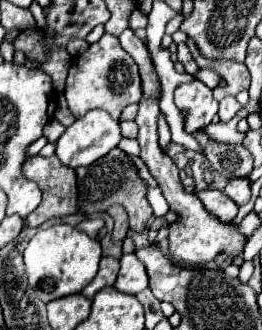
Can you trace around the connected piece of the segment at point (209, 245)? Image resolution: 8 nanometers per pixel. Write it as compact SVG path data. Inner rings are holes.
M127 28L121 36L121 46L123 50L133 56L135 64L139 66L139 74L141 74L141 88L143 88L143 96L139 100L139 112L137 112L137 126L139 126L139 146L141 146L141 158L143 162L149 166L151 176L157 180L159 188L163 190L165 200L169 202L171 210L177 212L179 222L173 222L169 228L169 252L173 256L175 262L179 264L187 264L187 266L199 266L205 264L209 260L213 260L219 252L229 252L233 256L243 254L243 246L245 246L245 238L239 234L235 224L223 224L219 222L215 216L211 216L201 200L195 194L185 194L183 184L179 180L179 168L175 166L175 162L163 154L163 150L157 144L157 118L159 118L159 100L161 100L161 82L159 76L155 72L153 60L147 52L147 46L133 34L131 28Z

